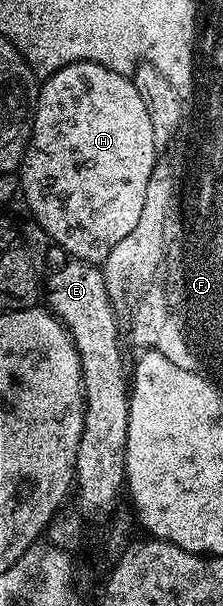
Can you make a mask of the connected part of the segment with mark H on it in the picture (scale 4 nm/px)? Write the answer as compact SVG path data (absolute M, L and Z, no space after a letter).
M70 63L42 80L31 140L17 171L23 182L23 199L44 236L64 247L72 260L102 264L141 218L145 189L149 189L149 177L157 162L155 150L153 121L149 121L149 109L145 109L134 82L113 69L105 69L105 65Z

